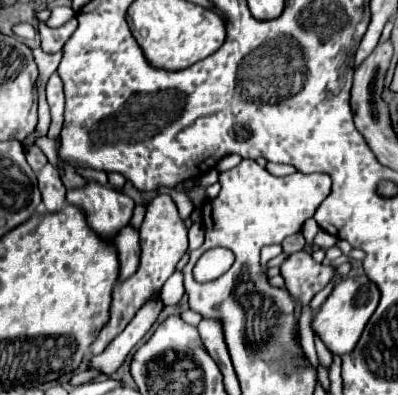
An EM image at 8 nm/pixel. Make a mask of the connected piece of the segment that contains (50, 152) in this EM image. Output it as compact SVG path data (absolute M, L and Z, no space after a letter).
M47 136L40 137L36 140L36 145L40 147L43 153L48 158L49 163L52 163L54 167L59 168L58 154L55 149L55 141L51 141Z

